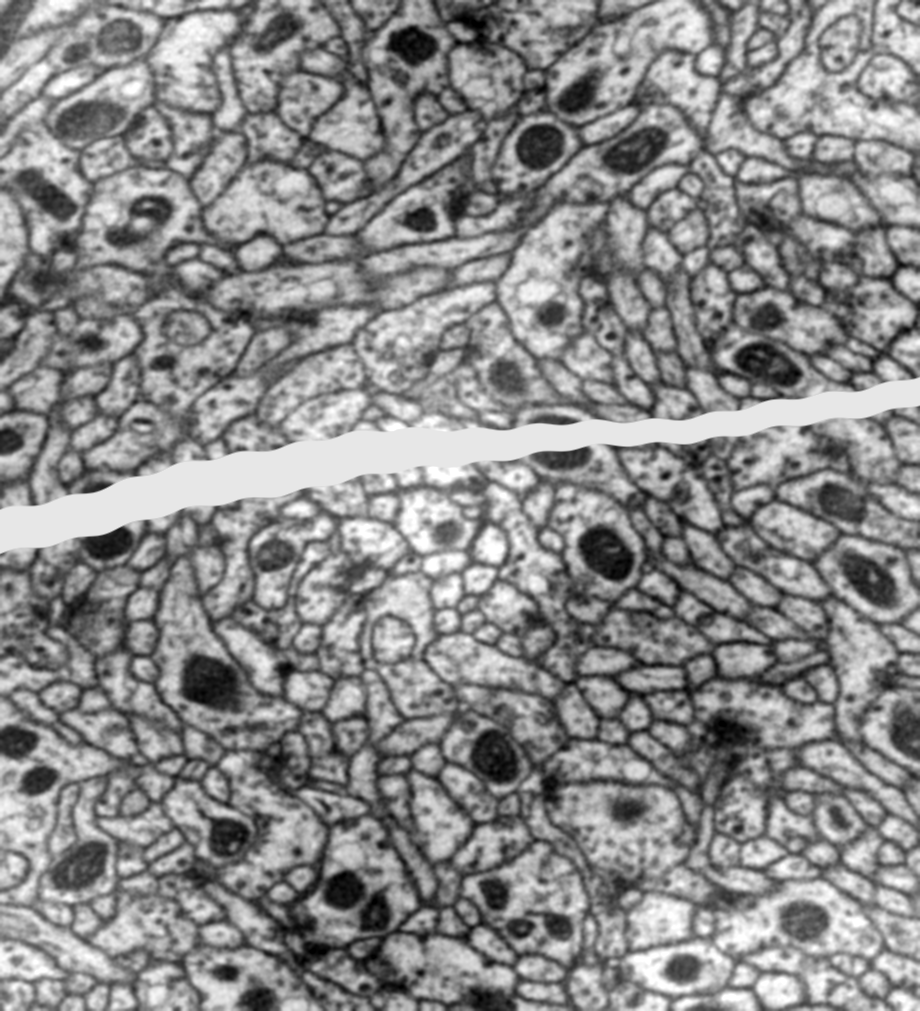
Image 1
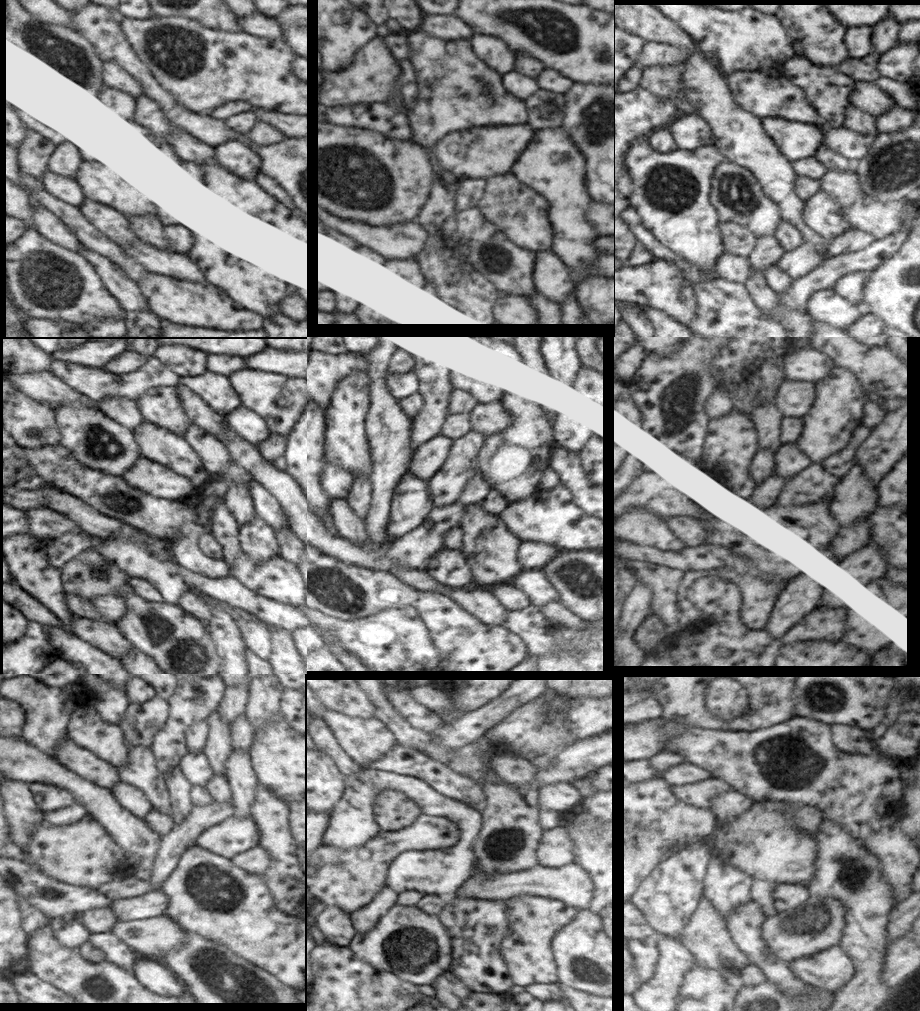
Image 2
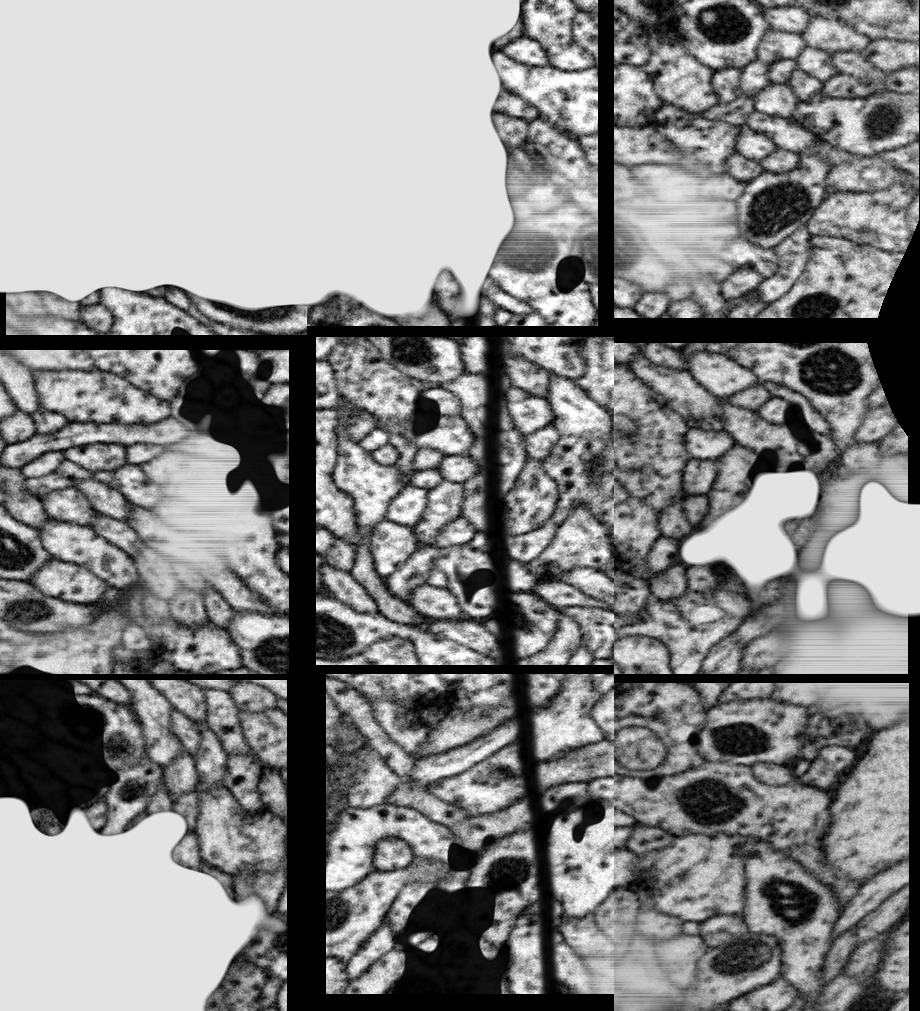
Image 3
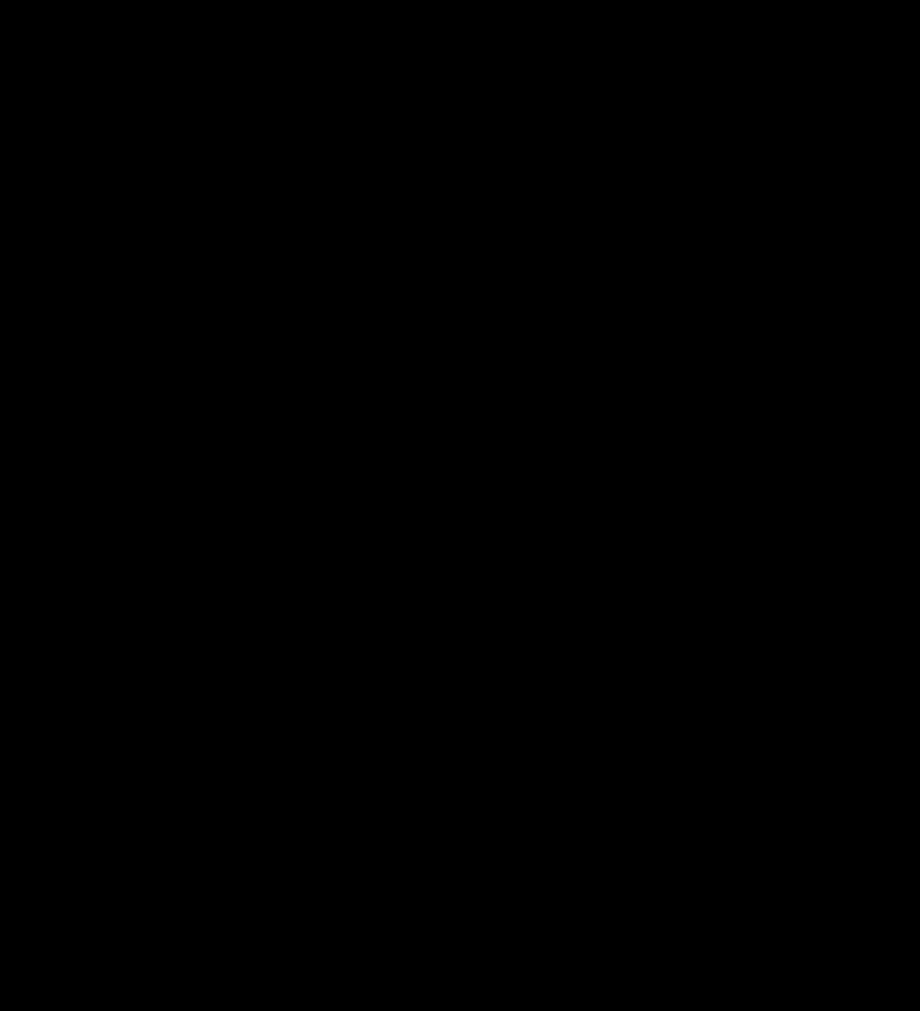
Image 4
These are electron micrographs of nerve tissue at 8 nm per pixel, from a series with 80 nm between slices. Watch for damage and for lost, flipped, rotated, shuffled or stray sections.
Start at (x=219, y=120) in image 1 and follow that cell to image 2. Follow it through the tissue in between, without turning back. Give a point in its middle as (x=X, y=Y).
(x=658, y=996)

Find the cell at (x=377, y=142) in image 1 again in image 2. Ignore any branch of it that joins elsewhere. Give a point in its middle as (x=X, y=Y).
(x=529, y=953)

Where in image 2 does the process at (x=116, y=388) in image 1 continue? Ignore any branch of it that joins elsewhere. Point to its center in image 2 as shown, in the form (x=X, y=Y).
(x=802, y=594)

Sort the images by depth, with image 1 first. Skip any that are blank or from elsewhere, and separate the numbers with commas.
1, 3, 2

